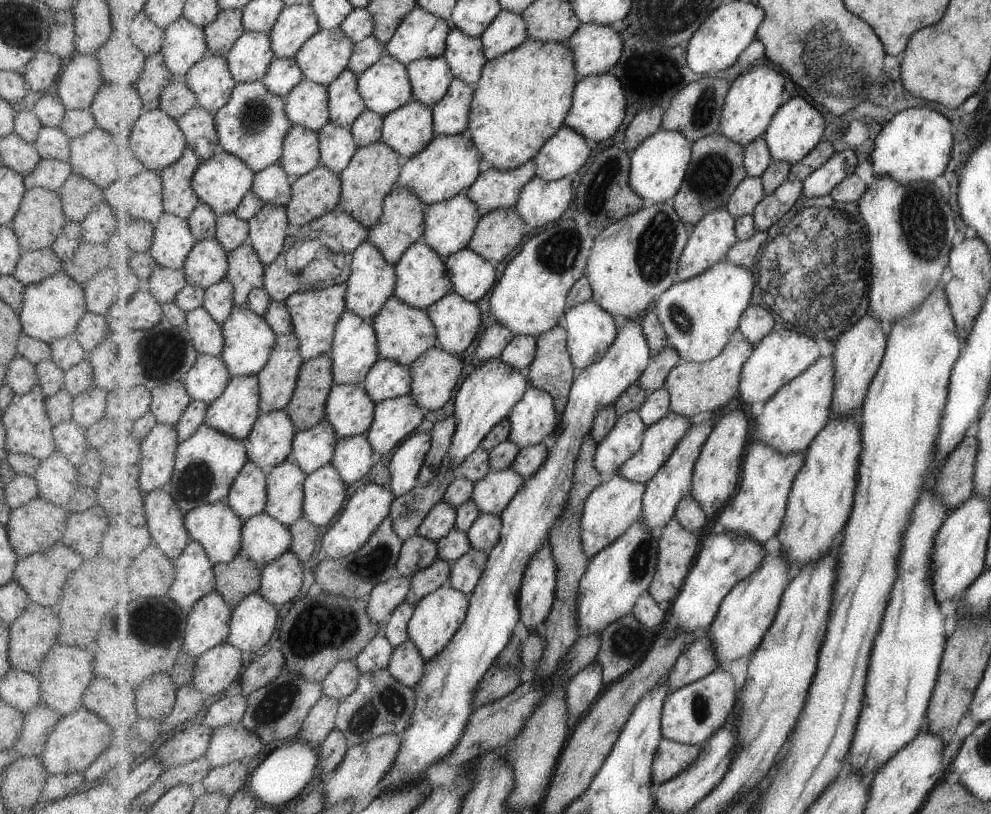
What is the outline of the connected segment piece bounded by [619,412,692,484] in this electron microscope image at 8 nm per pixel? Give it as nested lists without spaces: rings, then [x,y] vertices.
[[[671,412],[648,428],[642,450],[620,469],[619,475],[639,483],[649,483],[671,459],[691,428],[690,417]]]

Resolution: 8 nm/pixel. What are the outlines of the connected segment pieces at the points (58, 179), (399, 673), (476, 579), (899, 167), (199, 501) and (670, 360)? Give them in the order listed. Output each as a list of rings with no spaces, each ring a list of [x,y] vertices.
[[[40,159],[33,171],[22,178],[22,182],[25,189],[40,187],[57,193],[57,190],[59,190],[70,174],[70,167],[67,162],[54,159]]]
[[[408,639],[394,651],[388,670],[399,683],[415,689],[425,677],[427,663],[421,657],[420,649]]]
[[[472,549],[457,563],[452,564],[449,585],[470,596],[478,588],[490,558],[489,553]]]
[[[924,107],[901,111],[874,133],[875,151],[871,154],[874,177],[889,176],[899,184],[933,183],[947,170],[955,146],[953,124],[942,113]]]
[[[204,423],[192,438],[181,440],[174,478],[161,489],[174,497],[184,514],[198,507],[227,502],[235,480],[250,462],[245,440]]]
[[[667,346],[657,357],[652,358],[650,366],[639,378],[638,384],[648,394],[663,389],[670,373],[681,364],[679,352]]]

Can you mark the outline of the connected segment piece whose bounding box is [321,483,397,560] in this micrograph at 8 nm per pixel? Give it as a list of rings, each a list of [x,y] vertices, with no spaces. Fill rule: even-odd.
[[[374,483],[355,492],[346,503],[347,506],[341,512],[337,522],[322,538],[321,555],[323,559],[341,559],[363,549],[371,541],[378,528],[383,525],[383,522],[390,518],[390,507],[396,498],[389,486]]]

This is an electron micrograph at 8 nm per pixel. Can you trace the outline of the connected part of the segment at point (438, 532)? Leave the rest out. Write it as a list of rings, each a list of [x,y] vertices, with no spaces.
[[[442,501],[429,512],[423,525],[419,528],[418,535],[435,543],[446,538],[456,528],[456,510],[453,506]]]

